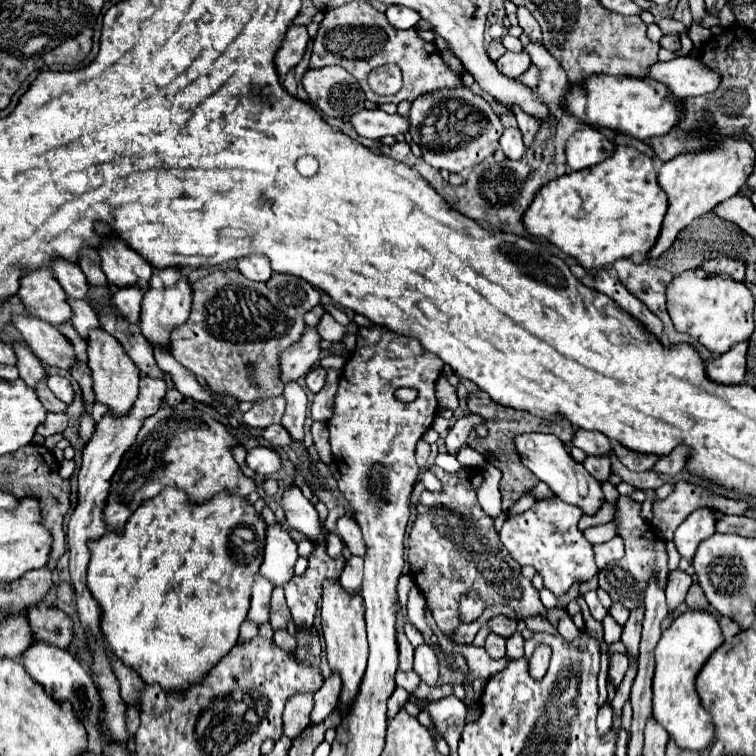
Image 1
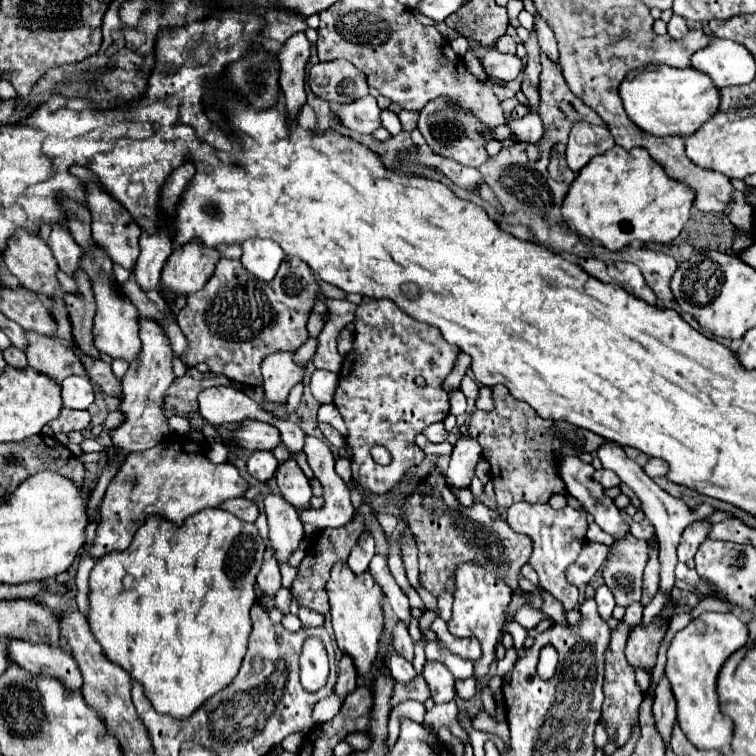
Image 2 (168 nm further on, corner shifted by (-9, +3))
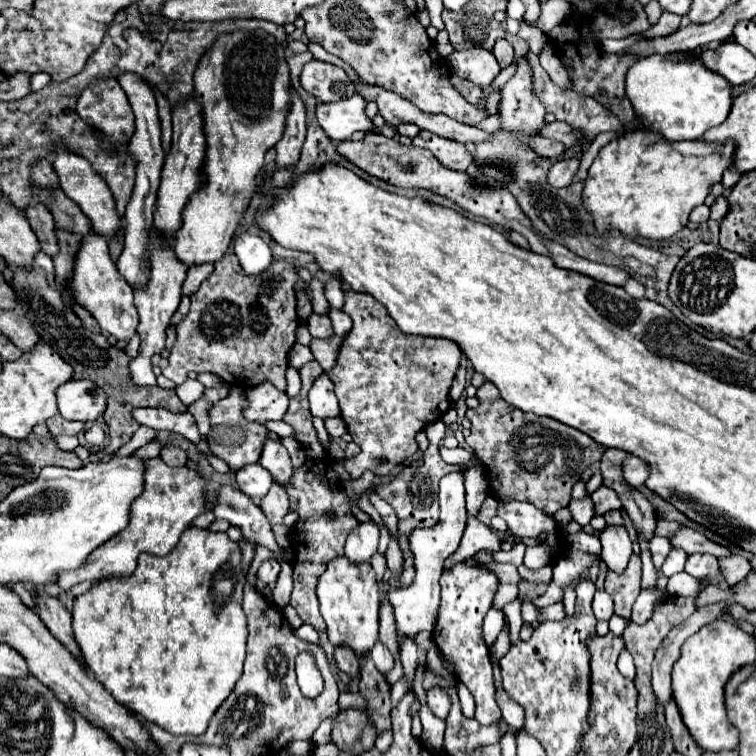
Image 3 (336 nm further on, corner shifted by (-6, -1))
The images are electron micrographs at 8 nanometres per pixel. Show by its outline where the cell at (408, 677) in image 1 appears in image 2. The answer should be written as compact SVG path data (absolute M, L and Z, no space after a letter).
M390 651L386 657L386 667L390 671L390 675L398 681L398 683L410 683L416 677L416 671L412 667L412 663L408 663L404 657L400 657L398 653Z

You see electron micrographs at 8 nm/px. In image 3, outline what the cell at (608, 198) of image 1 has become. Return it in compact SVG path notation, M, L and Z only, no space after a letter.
M635 131L619 137L617 141L607 143L593 165L589 167L585 187L583 187L583 207L591 213L597 233L621 233L627 237L645 237L653 241L663 241L679 233L691 211L705 201L709 187L721 181L725 169L733 163L733 145L731 143L703 143L703 141L665 141L659 133Z

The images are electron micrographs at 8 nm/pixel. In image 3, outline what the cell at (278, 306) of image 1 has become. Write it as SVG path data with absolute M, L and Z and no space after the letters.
M227 253L221 261L215 263L215 271L201 283L199 291L191 295L191 311L177 325L177 343L171 349L169 365L163 369L163 375L171 379L175 385L187 381L189 371L197 373L215 373L225 383L239 383L245 387L255 387L261 381L271 381L277 389L285 391L285 371L287 371L287 353L295 343L297 331L297 299L295 299L295 283L299 281L299 273L295 267L287 265L289 261L281 259L271 263L271 269L261 275L245 275L239 267L235 255Z

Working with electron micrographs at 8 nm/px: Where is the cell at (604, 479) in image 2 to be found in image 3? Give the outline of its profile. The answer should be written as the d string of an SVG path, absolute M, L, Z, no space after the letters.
M601 485L597 491L591 493L591 499L595 503L595 515L603 515L609 509L621 509L621 501L613 489L607 489Z

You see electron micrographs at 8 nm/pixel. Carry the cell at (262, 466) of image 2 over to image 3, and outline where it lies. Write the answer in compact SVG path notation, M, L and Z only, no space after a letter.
M251 463L251 465L245 465L243 469L237 471L237 485L245 495L259 501L273 485L273 477L259 463Z

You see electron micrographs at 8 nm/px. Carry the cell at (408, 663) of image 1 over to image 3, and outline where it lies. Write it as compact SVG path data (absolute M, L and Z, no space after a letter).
M383 601L383 603L381 603L379 623L381 623L379 641L381 641L391 653L395 653L395 649L399 649L399 643L397 643L397 633L395 633L395 617L391 617L391 605L389 605L389 601Z

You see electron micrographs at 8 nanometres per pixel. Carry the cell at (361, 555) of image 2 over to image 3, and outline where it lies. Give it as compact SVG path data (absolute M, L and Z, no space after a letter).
M367 521L357 529L353 529L353 533L347 537L345 557L355 565L365 563L377 551L377 543L379 543L379 527L373 521Z

